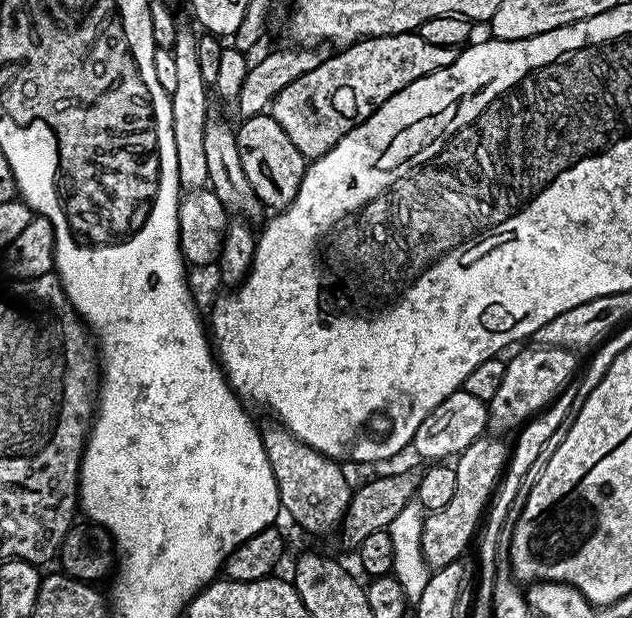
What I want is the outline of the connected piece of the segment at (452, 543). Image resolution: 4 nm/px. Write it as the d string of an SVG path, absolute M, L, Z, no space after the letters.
M481 437L475 439L461 455L455 456L454 498L437 511L425 514L422 529L422 553L429 568L445 567L457 562L460 554L477 538L486 515L486 508L494 499L494 492L501 482L509 464L510 447L503 443L503 438Z

